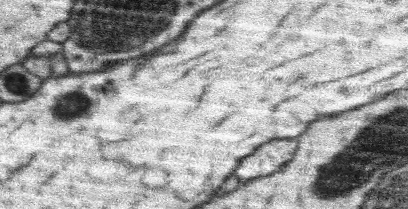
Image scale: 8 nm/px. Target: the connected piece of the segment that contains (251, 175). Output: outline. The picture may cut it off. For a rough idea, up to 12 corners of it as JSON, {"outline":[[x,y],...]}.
{"outline":[[297,138],[271,140],[243,158],[241,182],[279,172]]}

